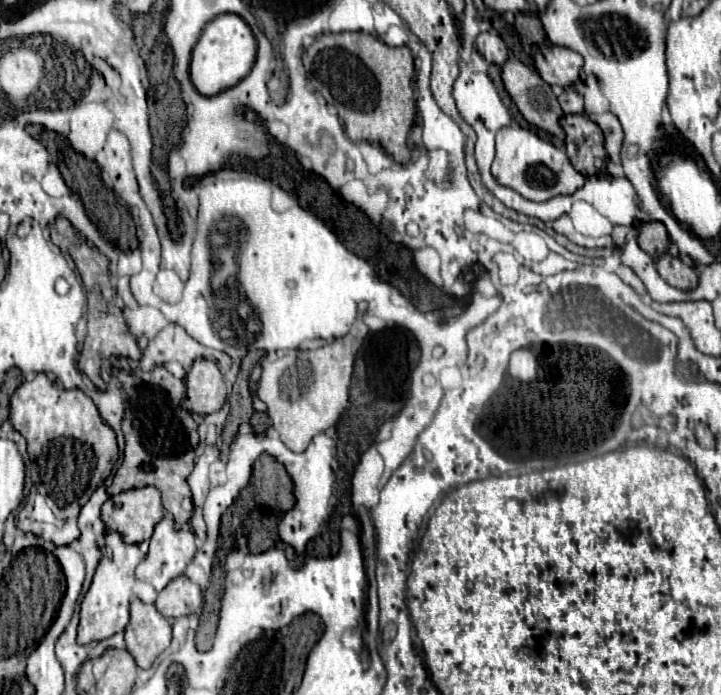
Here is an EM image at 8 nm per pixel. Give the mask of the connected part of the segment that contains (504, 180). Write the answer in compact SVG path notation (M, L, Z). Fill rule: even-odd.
M512 124L496 134L496 158L492 174L502 186L508 186L532 202L546 202L556 196L570 196L584 186L586 178L574 170L566 152L538 138L534 132Z

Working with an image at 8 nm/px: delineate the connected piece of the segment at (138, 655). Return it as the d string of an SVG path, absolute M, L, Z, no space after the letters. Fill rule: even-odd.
M138 598L130 602L130 622L126 626L126 650L134 656L140 668L150 668L172 640L172 626L156 610L154 604L144 604Z

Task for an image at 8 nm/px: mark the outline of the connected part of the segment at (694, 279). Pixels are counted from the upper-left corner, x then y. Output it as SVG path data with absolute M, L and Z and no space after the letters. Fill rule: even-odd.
M662 254L658 260L656 260L656 268L658 268L658 274L674 288L678 290L692 290L698 286L698 274L692 266L684 264L682 260L678 258L672 258L670 254Z

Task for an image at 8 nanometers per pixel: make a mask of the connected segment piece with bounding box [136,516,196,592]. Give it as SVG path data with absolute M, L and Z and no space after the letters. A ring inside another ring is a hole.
M164 516L154 528L148 556L138 564L136 578L160 592L170 580L184 574L194 552L194 534L190 530L176 530L174 520Z

